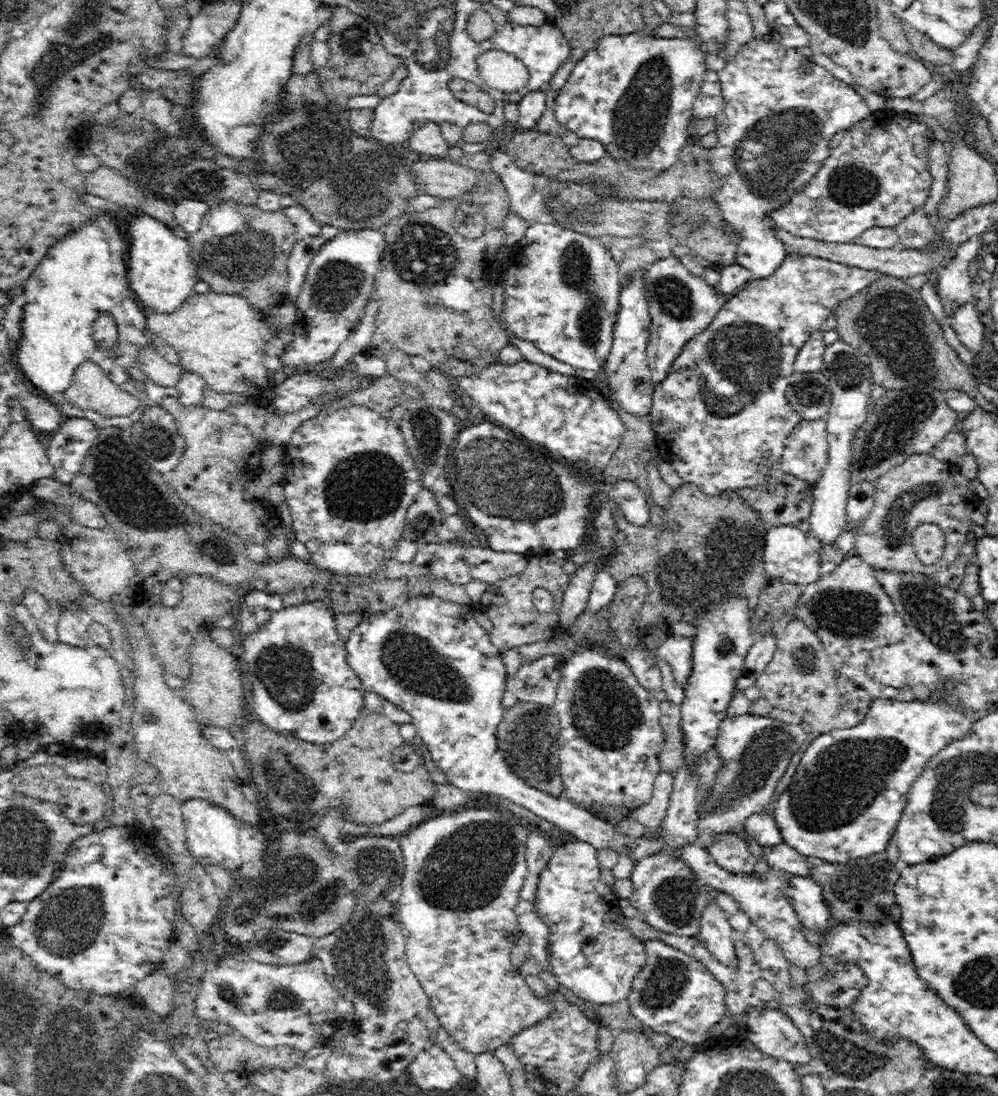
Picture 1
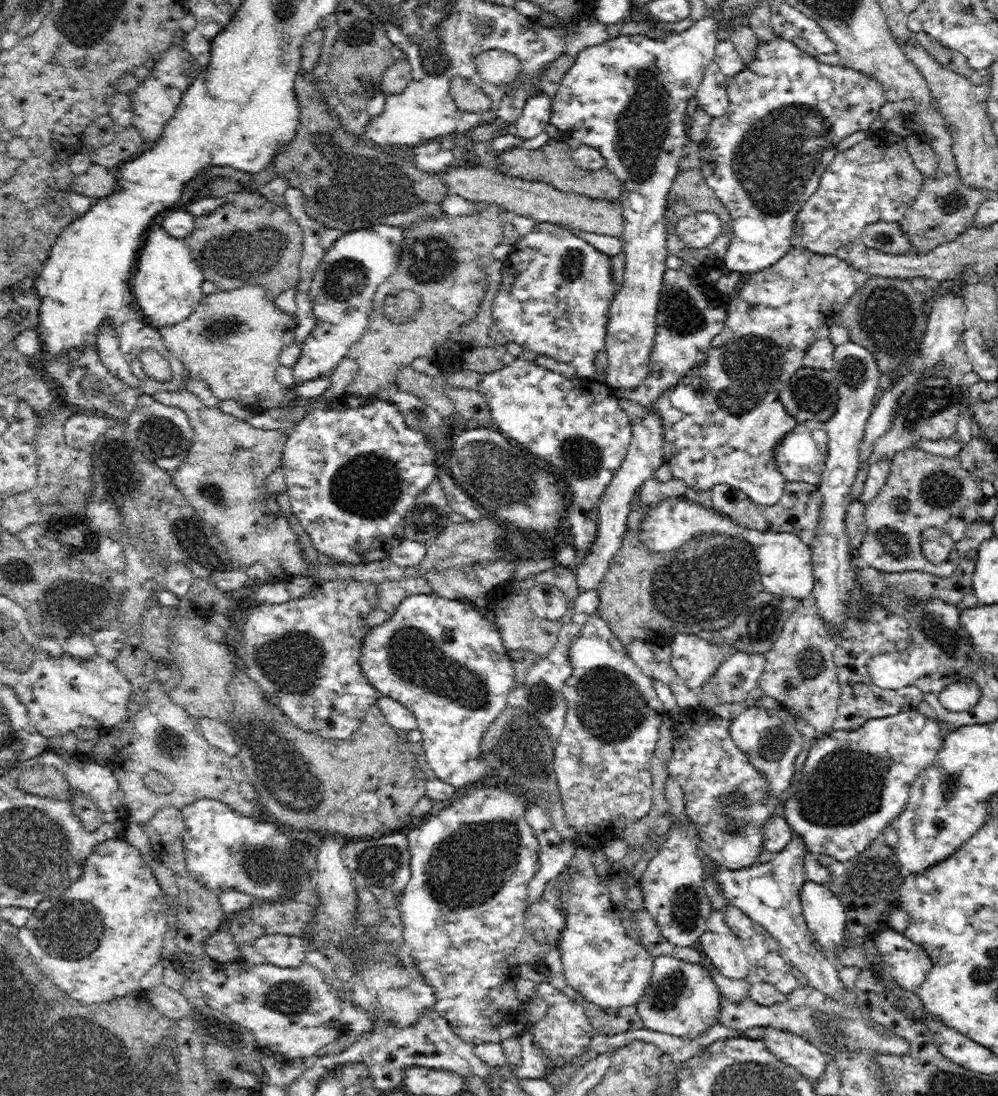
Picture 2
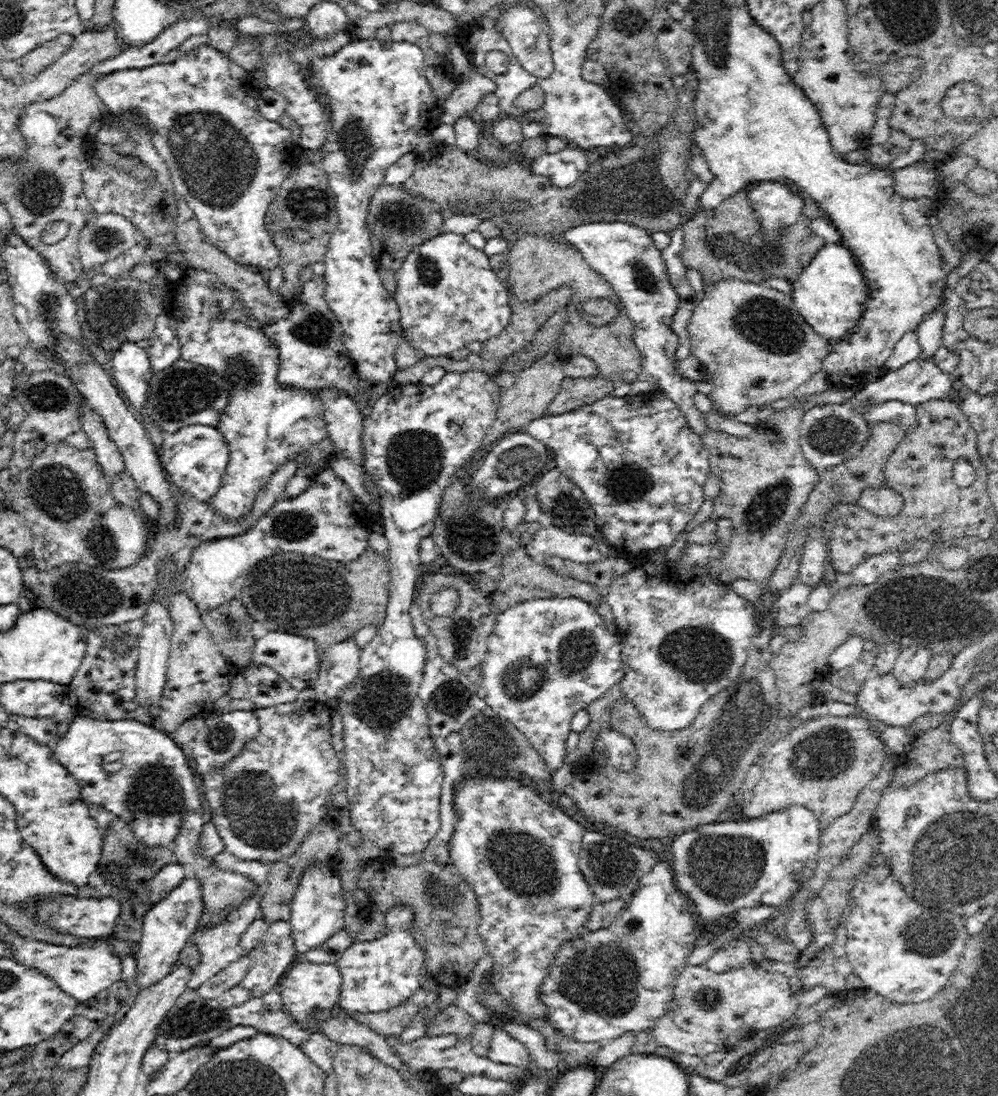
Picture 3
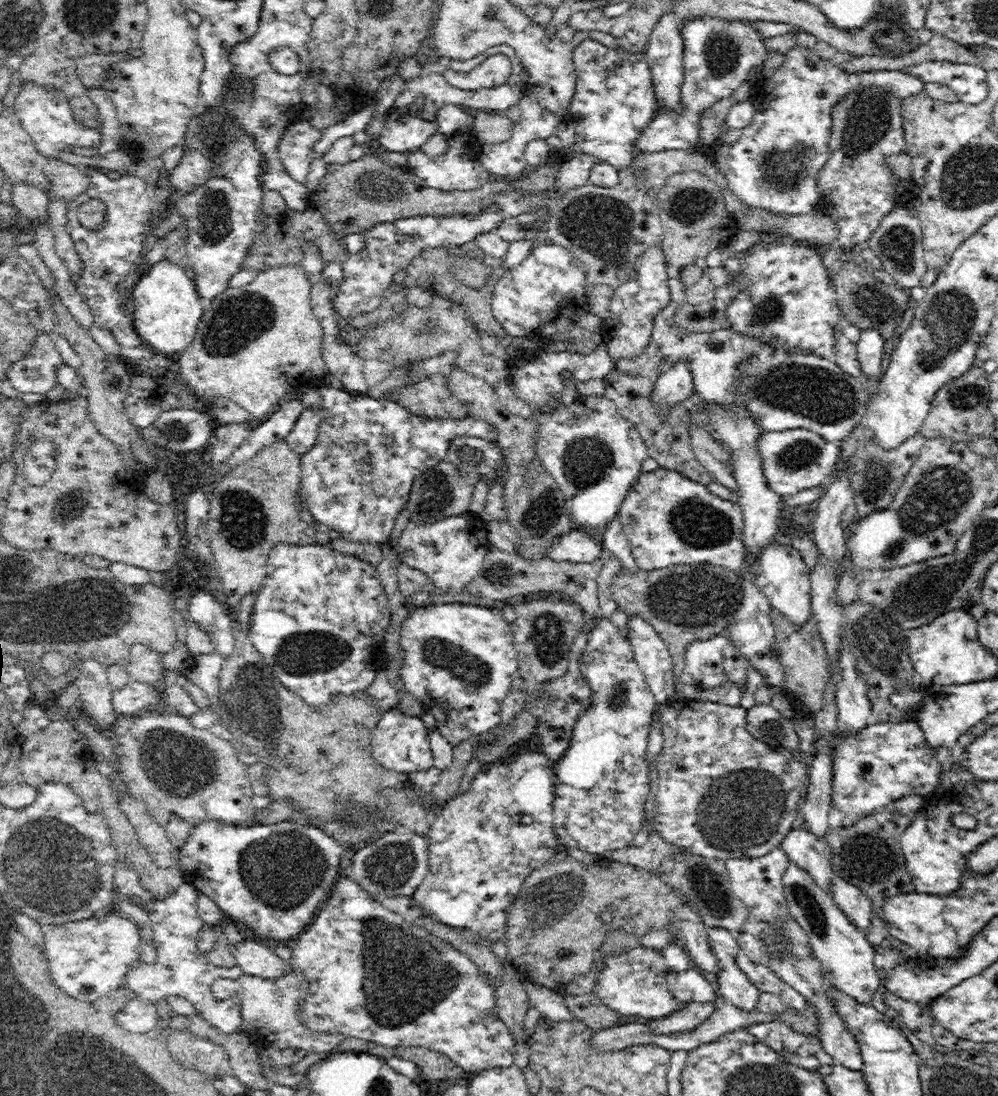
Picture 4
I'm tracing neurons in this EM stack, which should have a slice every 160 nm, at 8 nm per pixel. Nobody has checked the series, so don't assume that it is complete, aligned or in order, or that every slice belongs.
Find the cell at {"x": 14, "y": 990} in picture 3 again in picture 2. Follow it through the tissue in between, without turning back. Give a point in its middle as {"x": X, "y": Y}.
{"x": 994, "y": 976}

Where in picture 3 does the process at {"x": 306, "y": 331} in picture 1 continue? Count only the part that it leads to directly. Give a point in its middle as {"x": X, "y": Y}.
{"x": 624, "y": 255}

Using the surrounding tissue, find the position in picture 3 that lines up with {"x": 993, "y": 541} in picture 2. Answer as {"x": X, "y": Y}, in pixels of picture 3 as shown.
{"x": 4, "y": 541}

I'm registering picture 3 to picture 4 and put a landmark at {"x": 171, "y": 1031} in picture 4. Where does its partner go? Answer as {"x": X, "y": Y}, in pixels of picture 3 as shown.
{"x": 826, "y": 1031}

